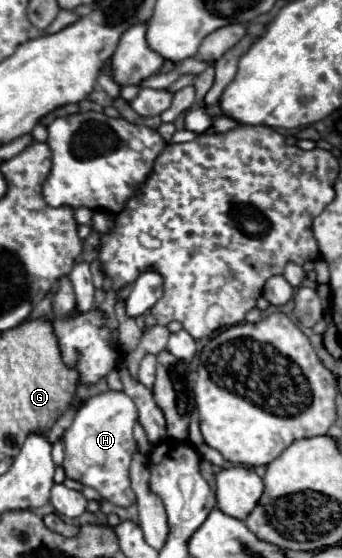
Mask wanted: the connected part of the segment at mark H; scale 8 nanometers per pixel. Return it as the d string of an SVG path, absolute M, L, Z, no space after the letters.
M102 392L86 400L86 404L76 412L72 426L64 432L64 472L68 478L82 482L100 492L100 496L120 508L134 504L136 496L130 486L130 460L136 452L136 442L132 428L136 424L138 412L124 392Z

